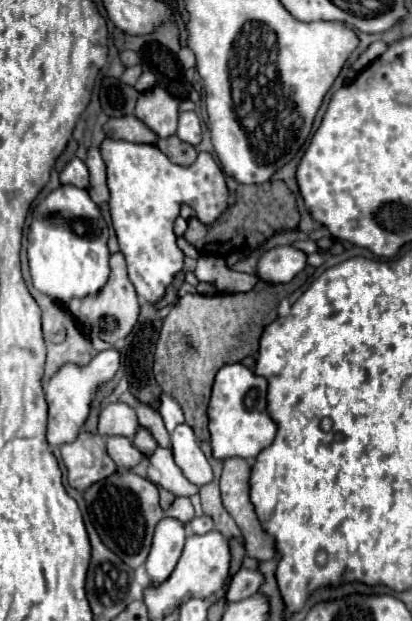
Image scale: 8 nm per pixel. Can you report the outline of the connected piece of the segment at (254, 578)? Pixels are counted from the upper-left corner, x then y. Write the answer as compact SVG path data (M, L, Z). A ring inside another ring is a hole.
M240 569L236 575L232 575L228 591L226 591L226 603L242 601L252 597L262 583L262 575L256 569Z

